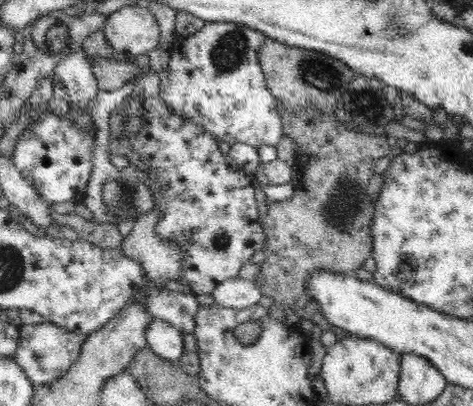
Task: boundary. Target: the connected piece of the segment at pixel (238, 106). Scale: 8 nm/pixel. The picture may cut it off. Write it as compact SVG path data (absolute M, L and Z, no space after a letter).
M205 22L205 25L183 39L181 45L173 45L171 65L159 76L158 98L172 113L184 121L196 123L209 132L217 141L225 143L247 143L258 148L260 145L276 146L284 136L283 120L276 99L267 87L266 78L259 61L259 49L268 37L261 31L235 22Z

